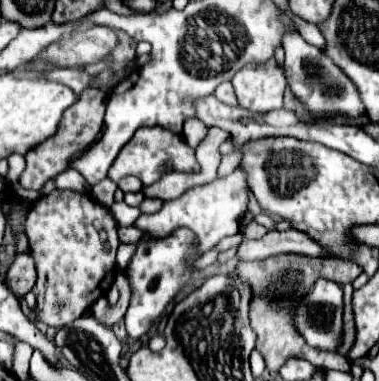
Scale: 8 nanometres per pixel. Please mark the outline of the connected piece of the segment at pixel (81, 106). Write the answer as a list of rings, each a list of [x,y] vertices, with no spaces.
[[[88,88],[80,94],[75,105],[71,105],[64,111],[63,117],[57,125],[55,135],[51,135],[47,141],[39,143],[35,149],[31,149],[31,153],[27,153],[27,157],[25,157],[27,159],[27,169],[19,177],[21,187],[35,189],[35,191],[41,189],[47,179],[63,173],[67,169],[69,161],[73,157],[77,157],[81,151],[85,151],[95,141],[99,129],[103,127],[105,99],[107,99],[107,95],[99,89]]]

